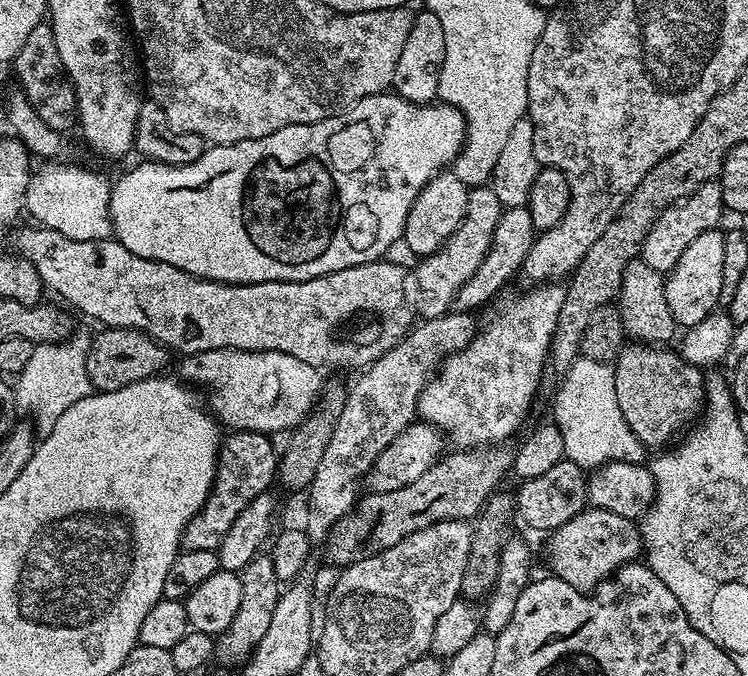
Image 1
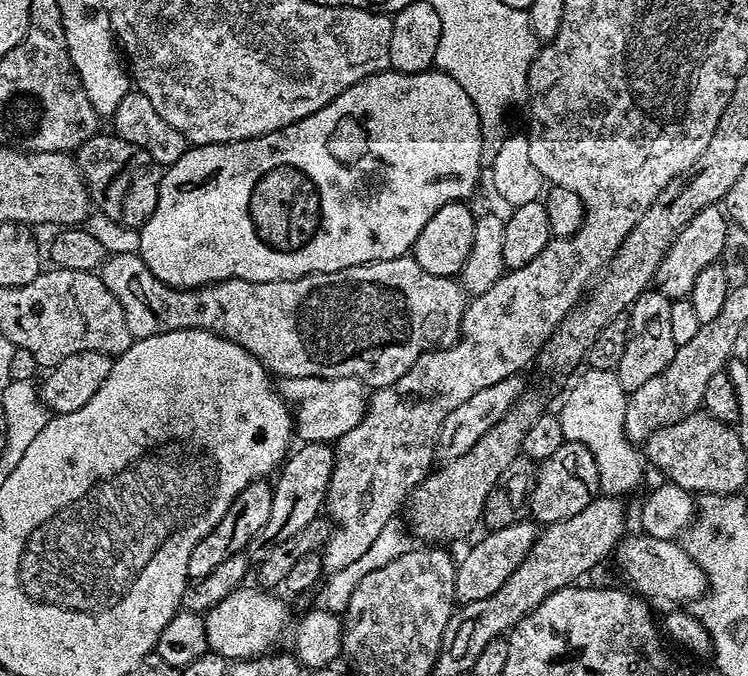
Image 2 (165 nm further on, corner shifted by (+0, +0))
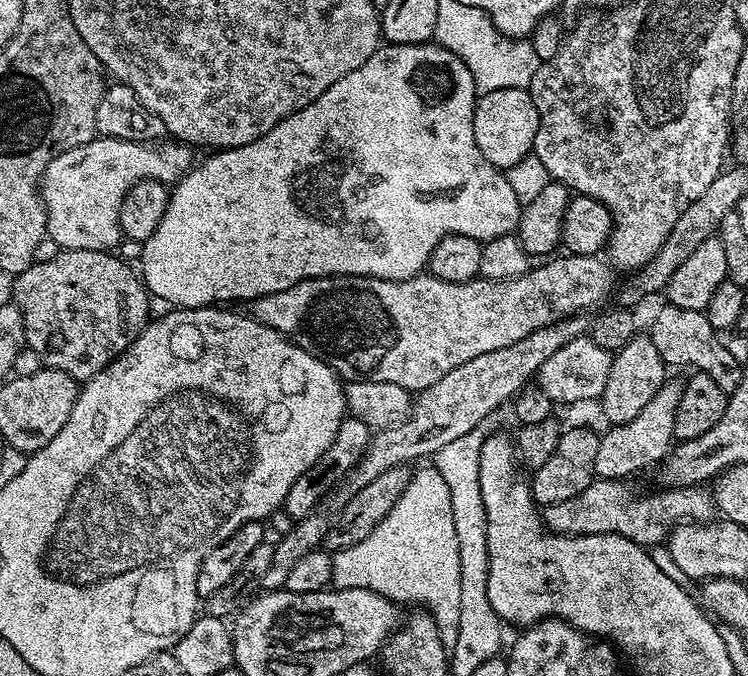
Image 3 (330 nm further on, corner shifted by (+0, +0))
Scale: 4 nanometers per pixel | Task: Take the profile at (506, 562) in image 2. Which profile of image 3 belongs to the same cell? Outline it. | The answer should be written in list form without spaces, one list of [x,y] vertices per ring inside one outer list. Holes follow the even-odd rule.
[[[594,478],[582,494],[574,494],[574,498],[566,498],[566,502],[543,505],[545,529],[558,536],[593,536],[613,532],[651,549],[652,544],[663,545],[678,525],[688,521],[708,522],[717,515],[716,504],[707,487],[661,487],[660,492],[635,492],[628,484],[631,483],[624,480]]]

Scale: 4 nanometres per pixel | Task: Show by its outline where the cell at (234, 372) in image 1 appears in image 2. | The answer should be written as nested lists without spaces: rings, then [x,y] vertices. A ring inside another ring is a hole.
[[[290,378],[279,381],[278,391],[294,413],[294,432],[309,444],[335,442],[358,422],[368,408],[369,389],[358,378]],[[301,436],[301,437],[300,437]]]

